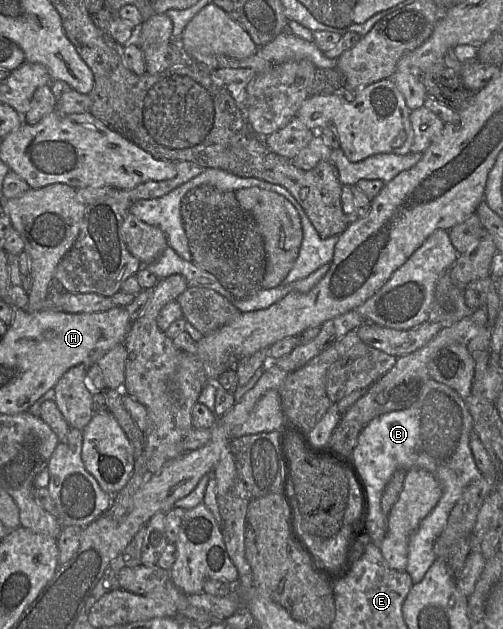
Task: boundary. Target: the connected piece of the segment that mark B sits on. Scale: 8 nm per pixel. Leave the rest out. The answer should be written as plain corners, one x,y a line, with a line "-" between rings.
430,378
424,383
419,398
412,406
374,418
363,427
358,436
352,456
367,487
367,534
377,547
387,532
387,517
381,510
381,497
394,472
422,469
431,473
442,487
439,502
422,520
409,541
406,571
413,584
422,581
435,561
434,543
445,529
449,515
464,490
473,481
483,477
469,445
472,432
473,420
466,401
452,388

